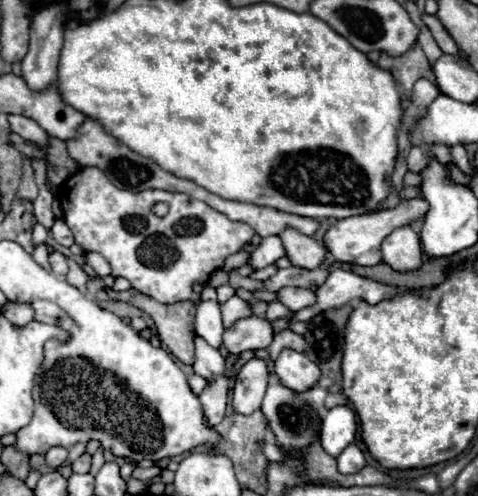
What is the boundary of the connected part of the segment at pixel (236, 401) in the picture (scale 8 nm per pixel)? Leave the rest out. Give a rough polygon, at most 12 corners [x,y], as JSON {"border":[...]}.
{"border":[[249,360],[233,386],[233,408],[255,412],[269,384],[267,362]]}

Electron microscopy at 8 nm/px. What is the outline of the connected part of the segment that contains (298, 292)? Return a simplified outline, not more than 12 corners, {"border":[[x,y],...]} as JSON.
{"border":[[285,286],[279,302],[297,312],[315,302],[315,292]]}

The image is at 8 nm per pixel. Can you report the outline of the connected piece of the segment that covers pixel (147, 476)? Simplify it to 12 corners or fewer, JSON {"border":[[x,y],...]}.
{"border":[[159,466],[135,468],[131,476],[137,480],[151,480],[161,474]]}

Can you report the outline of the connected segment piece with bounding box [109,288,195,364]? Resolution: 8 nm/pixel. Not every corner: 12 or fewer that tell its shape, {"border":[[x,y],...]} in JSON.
{"border":[[125,290],[109,296],[127,302],[157,326],[175,358],[193,364],[193,312],[185,300],[161,304]]}

